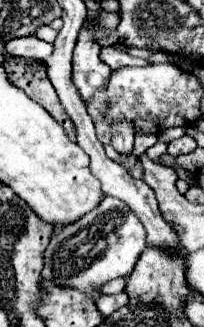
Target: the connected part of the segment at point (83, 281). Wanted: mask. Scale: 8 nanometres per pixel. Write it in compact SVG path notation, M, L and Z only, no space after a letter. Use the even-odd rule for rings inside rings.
M104 197L92 213L84 215L78 223L66 225L52 237L44 253L42 277L60 287L78 289L96 303L96 299L100 299L102 285L118 277L128 277L144 249L146 231L140 219L136 219L128 209L116 209L114 197Z

